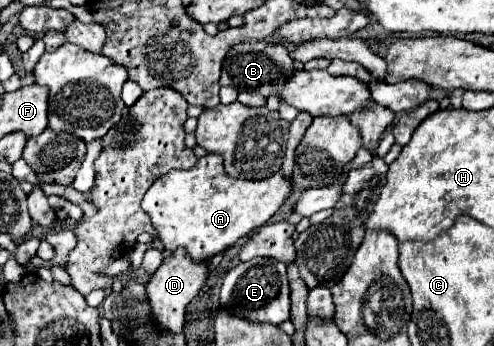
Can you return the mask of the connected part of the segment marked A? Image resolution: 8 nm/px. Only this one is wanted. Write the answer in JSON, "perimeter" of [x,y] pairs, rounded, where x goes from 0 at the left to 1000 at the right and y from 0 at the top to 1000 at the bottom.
{"perimeter":[[[421,445],[405,457],[397,480],[385,491],[348,491],[332,514],[320,514],[291,561],[287,607],[304,624],[308,653],[316,659],[320,694],[328,699],[336,734],[348,734],[360,717],[368,717],[389,751],[417,757],[429,740],[449,734],[453,723],[490,699],[514,659],[534,653],[543,630],[559,618],[559,607],[571,595],[571,584],[583,572],[587,555],[591,555],[587,520],[579,520],[567,497],[538,520],[478,520],[453,497],[449,457],[441,445]]]}

